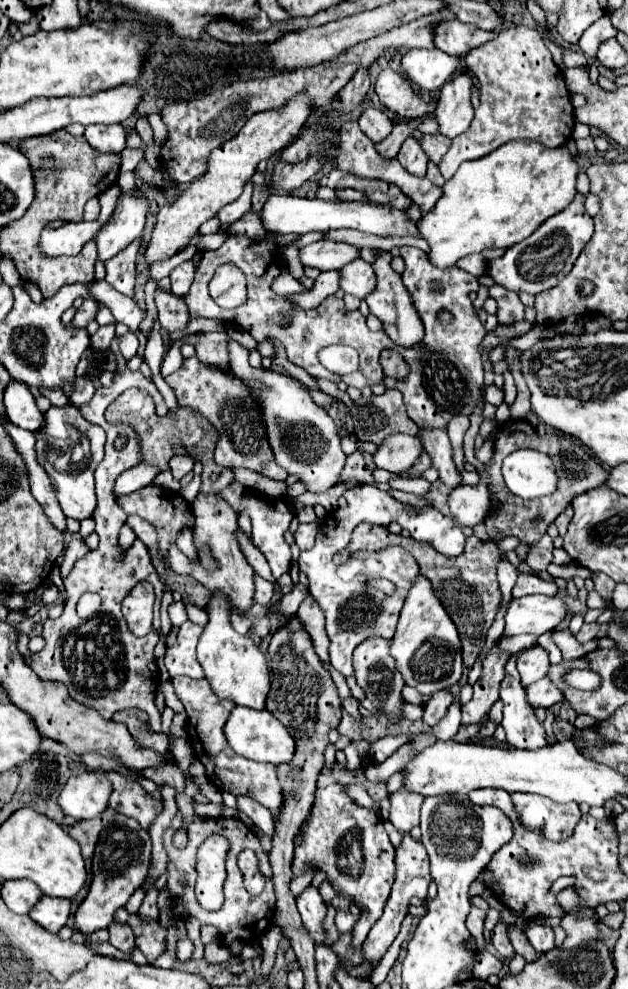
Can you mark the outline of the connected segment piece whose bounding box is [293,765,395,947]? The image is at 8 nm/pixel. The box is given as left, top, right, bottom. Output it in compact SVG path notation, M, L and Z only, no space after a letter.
M335 765L333 771L323 769L317 779L313 817L307 823L303 841L295 847L293 871L305 871L303 863L315 859L319 863L319 871L325 873L339 895L363 905L361 919L353 927L353 945L361 947L387 903L395 879L395 847L383 829L383 819L371 809L355 805L343 791L339 791L337 779L347 783L351 781L351 775L347 771L339 771Z

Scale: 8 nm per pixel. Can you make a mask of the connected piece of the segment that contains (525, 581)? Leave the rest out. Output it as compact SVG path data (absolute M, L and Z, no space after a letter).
M519 573L517 585L513 589L513 597L525 597L525 595L535 595L535 593L543 593L543 595L557 595L557 585L551 581L543 581L535 575L523 575Z

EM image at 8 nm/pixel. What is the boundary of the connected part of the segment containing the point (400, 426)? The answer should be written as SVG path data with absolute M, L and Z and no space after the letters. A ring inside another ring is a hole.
M387 389L383 395L353 401L353 407L349 409L349 425L359 443L369 441L375 445L391 433L417 435L419 431L419 427L409 419L403 397L397 389Z

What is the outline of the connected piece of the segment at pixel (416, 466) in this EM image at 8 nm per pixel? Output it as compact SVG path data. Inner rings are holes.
M423 451L423 453L419 455L419 459L417 459L407 471L401 471L399 475L405 477L405 479L415 479L415 477L421 477L421 473L423 473L425 469L429 469L429 467L431 467L431 457L427 455L427 451Z

